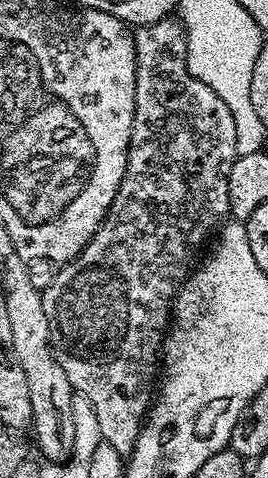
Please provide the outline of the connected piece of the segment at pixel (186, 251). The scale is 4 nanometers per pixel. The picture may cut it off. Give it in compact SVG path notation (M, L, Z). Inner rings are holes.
M174 16L162 17L157 23L138 26L134 30L135 54L137 55L137 75L135 76L135 114L133 115L133 131L131 146L127 152L127 170L121 181L121 187L109 207L106 218L95 233L93 239L83 248L77 257L66 265L55 276L53 283L42 290L45 303L45 315L49 315L49 331L51 346L55 352L57 363L65 370L71 388L85 395L89 403L93 403L93 411L97 414L97 423L101 427L102 441L109 443L124 458L130 458L135 450L139 432L143 429L144 420L153 404L153 394L157 389L157 378L161 373L160 353L165 344L165 334L173 316L177 287L187 280L196 264L195 252L199 244L207 236L214 234L228 220L229 207L229 171L233 171L233 163L239 156L239 140L237 139L237 123L233 123L233 115L229 115L229 107L225 107L221 95L213 91L213 87L205 87L201 79L197 79L187 66L187 32L182 21Z

